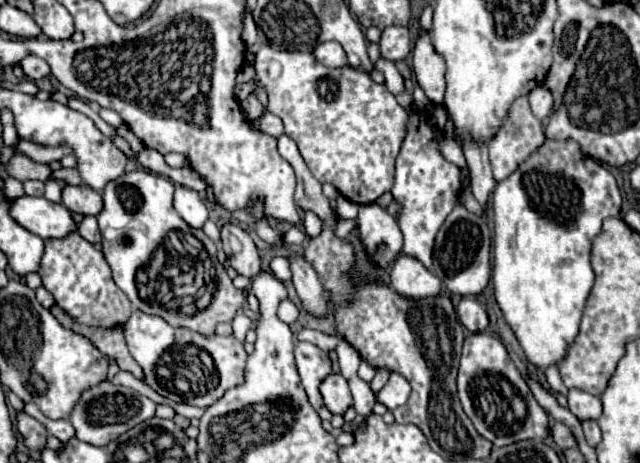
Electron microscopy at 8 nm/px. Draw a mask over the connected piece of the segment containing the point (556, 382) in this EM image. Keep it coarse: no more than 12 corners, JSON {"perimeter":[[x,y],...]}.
{"perimeter":[[557,365],[545,370],[545,376],[553,392],[567,396]]}

